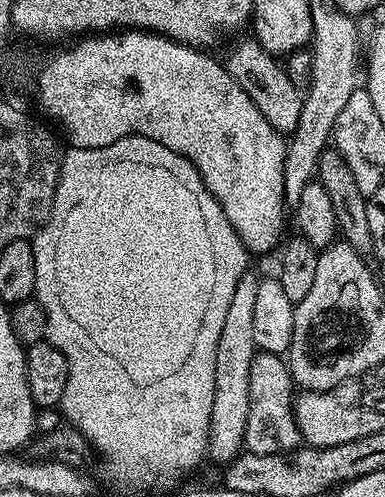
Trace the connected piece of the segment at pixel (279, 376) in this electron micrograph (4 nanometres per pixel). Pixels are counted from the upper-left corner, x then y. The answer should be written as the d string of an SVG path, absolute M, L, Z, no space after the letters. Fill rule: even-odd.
M256 352L249 367L249 419L245 423L243 443L248 453L277 455L290 453L301 445L293 412L293 382L288 362L280 354Z

